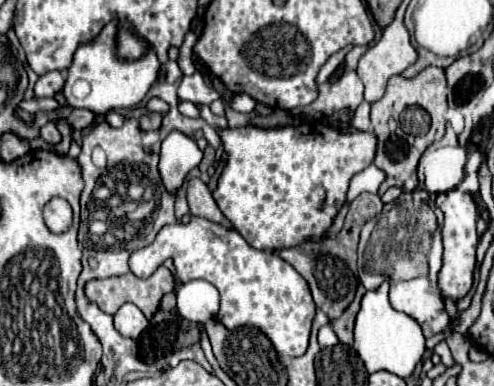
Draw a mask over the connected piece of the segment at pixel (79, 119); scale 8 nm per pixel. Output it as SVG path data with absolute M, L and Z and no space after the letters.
M72 110L72 114L66 118L68 124L72 124L74 128L88 128L94 124L96 116L90 110Z

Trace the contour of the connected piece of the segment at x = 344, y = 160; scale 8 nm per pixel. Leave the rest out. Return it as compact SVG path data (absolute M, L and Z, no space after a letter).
M318 122L312 126L282 126L282 128L224 128L218 130L228 154L226 168L214 190L224 216L234 224L236 232L258 250L276 250L304 242L306 238L322 238L328 232L332 218L346 200L350 178L372 164L374 160L374 134L356 132L346 134L330 124Z

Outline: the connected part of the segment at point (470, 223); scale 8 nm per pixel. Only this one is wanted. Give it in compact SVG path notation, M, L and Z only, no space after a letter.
M450 190L444 194L438 194L436 206L444 212L444 226L442 226L442 240L444 240L444 266L438 274L440 290L442 296L450 296L454 300L460 300L472 284L472 274L476 266L476 244L478 244L478 234L476 234L476 204L468 192L460 190Z

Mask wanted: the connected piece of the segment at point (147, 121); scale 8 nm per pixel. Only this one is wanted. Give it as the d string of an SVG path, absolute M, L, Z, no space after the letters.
M144 114L144 116L140 118L140 128L142 128L144 132L148 132L148 130L158 130L158 128L160 128L160 122L162 122L162 116L160 116L160 114Z

